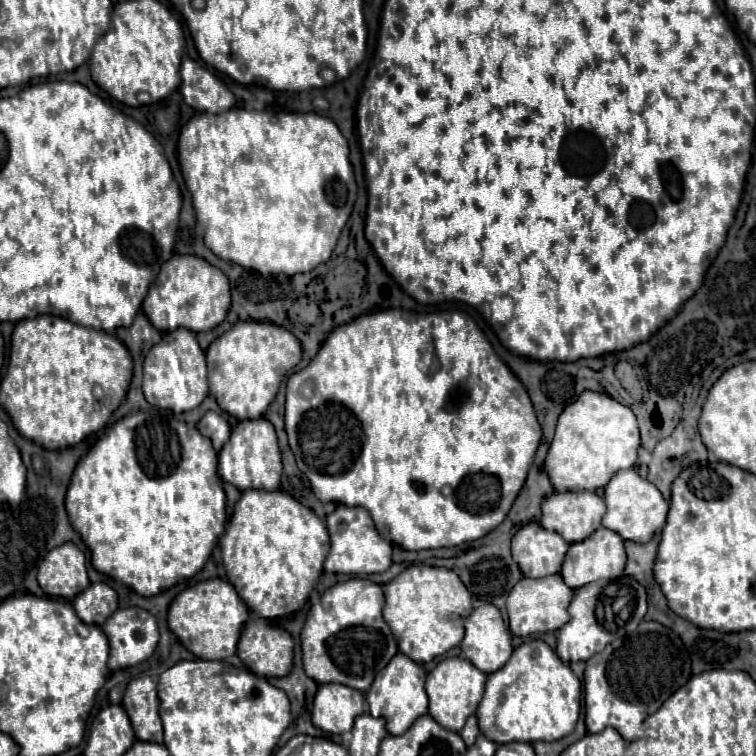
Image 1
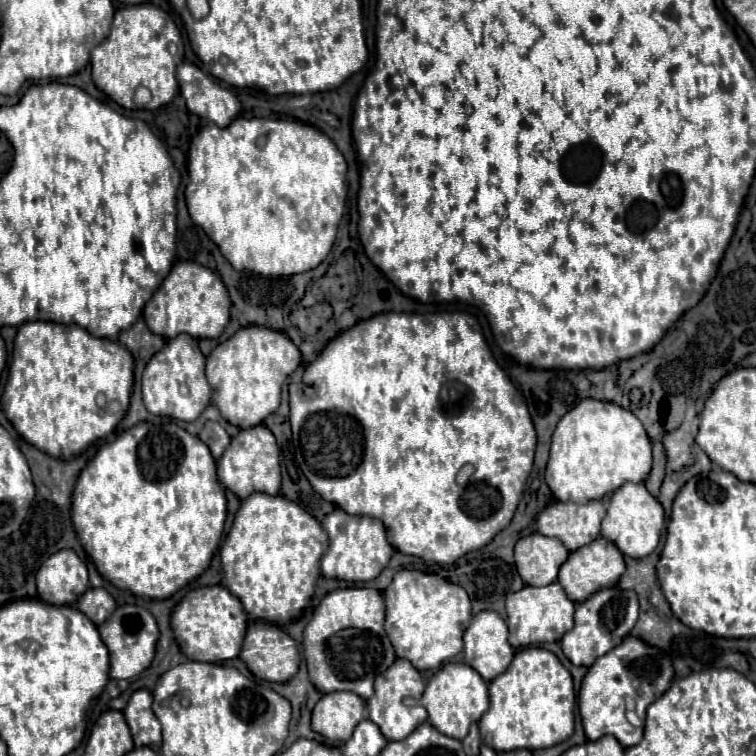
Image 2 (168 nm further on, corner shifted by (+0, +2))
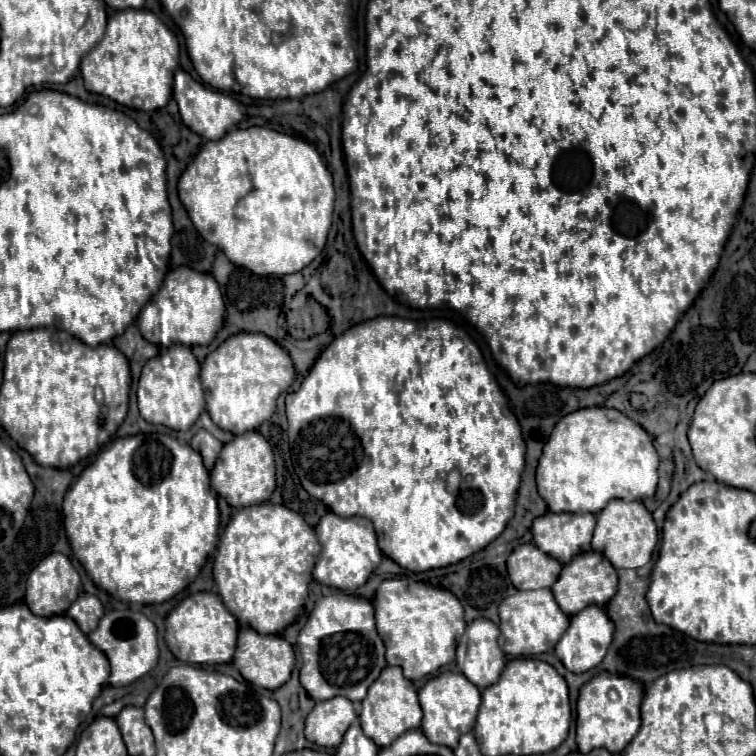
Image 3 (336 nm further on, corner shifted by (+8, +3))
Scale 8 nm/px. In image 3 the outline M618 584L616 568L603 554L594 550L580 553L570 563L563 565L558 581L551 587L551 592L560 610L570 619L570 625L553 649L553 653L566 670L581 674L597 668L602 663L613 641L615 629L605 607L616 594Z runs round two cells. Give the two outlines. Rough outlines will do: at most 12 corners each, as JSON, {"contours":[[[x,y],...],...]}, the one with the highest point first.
{"contours":[[[585,552],[563,565],[551,592],[571,617],[606,607],[617,571],[603,554]],[[605,607],[571,615],[553,653],[566,670],[602,663],[614,624]]]}

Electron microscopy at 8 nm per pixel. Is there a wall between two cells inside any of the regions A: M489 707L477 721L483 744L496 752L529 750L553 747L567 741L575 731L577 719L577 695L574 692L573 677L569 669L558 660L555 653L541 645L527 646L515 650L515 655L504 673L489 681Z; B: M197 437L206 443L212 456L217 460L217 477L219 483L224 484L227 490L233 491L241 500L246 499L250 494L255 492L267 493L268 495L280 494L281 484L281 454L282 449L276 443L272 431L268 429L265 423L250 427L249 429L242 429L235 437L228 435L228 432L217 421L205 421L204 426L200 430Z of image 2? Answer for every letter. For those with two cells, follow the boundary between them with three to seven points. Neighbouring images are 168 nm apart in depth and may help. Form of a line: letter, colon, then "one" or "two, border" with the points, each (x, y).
A: one
B: two, border (231, 437), (228, 445), (217, 460)

